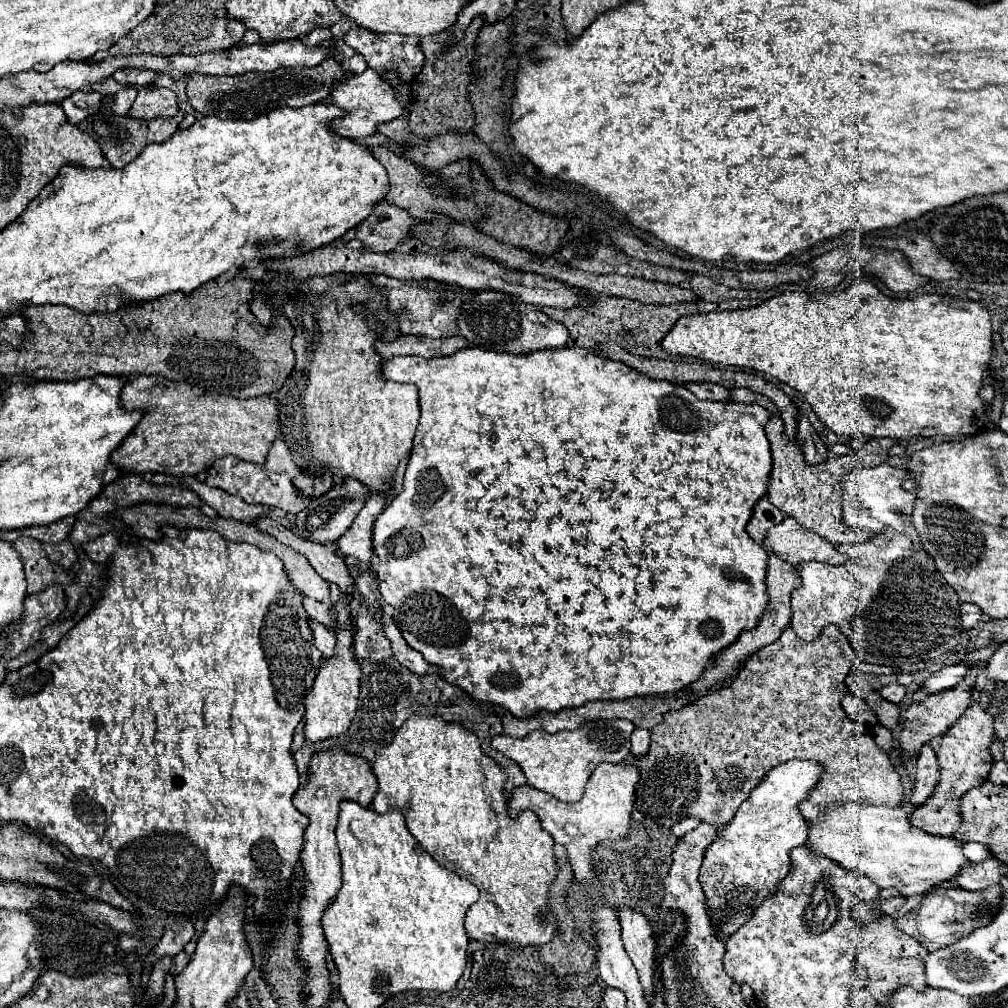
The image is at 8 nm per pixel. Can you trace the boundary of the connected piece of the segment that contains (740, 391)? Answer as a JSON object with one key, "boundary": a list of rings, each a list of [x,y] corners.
{"boundary":[[[732,388],[730,390],[732,402],[740,404],[760,404],[768,410],[770,419],[765,426],[766,436],[770,443],[774,468],[770,474],[770,486],[768,486],[768,500],[782,510],[786,516],[796,518],[802,526],[816,532],[818,536],[834,542],[834,544],[854,544],[854,542],[866,542],[872,538],[872,532],[862,528],[850,528],[842,522],[842,492],[840,492],[840,476],[846,474],[848,468],[854,468],[858,464],[856,452],[848,456],[830,456],[820,464],[808,464],[802,451],[802,445],[798,439],[789,439],[784,434],[784,422],[780,418],[778,408],[774,402],[762,398],[762,394],[754,394],[746,388]]]}

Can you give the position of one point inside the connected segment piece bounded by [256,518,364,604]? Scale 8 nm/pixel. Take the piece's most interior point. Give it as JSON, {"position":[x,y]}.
{"position":[326,562]}

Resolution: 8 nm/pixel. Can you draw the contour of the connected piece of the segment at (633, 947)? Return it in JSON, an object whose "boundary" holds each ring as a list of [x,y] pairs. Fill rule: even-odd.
{"boundary":[[[620,906],[618,918],[622,924],[622,940],[626,952],[638,970],[640,984],[644,986],[644,994],[648,998],[654,988],[654,966],[656,966],[654,962],[656,942],[652,938],[652,926],[640,910],[634,910],[630,906]]]}

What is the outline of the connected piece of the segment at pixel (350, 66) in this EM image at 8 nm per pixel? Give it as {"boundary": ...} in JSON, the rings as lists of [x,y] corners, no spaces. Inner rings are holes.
{"boundary":[[[356,54],[356,56],[348,58],[348,60],[344,60],[342,66],[346,66],[346,70],[356,70],[356,74],[362,74],[368,68],[368,64],[366,64],[362,54]]]}

